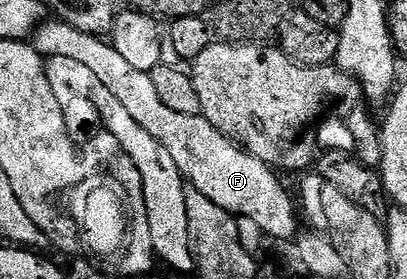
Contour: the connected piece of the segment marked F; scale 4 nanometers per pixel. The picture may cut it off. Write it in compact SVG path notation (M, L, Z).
M49 23L36 29L34 47L41 56L74 58L74 62L90 66L90 70L94 70L94 74L98 74L98 78L102 78L110 90L114 90L116 97L130 110L131 117L173 152L191 187L201 188L204 191L201 193L207 199L237 218L244 217L256 222L265 237L288 240L292 235L297 235L296 204L284 189L283 182L276 177L279 175L272 165L252 156L247 149L220 132L203 114L174 110L165 102L151 75L134 70L134 66L130 66L130 62L126 62L126 58L122 58L122 54L118 54L107 39L78 30L73 24L59 23Z

